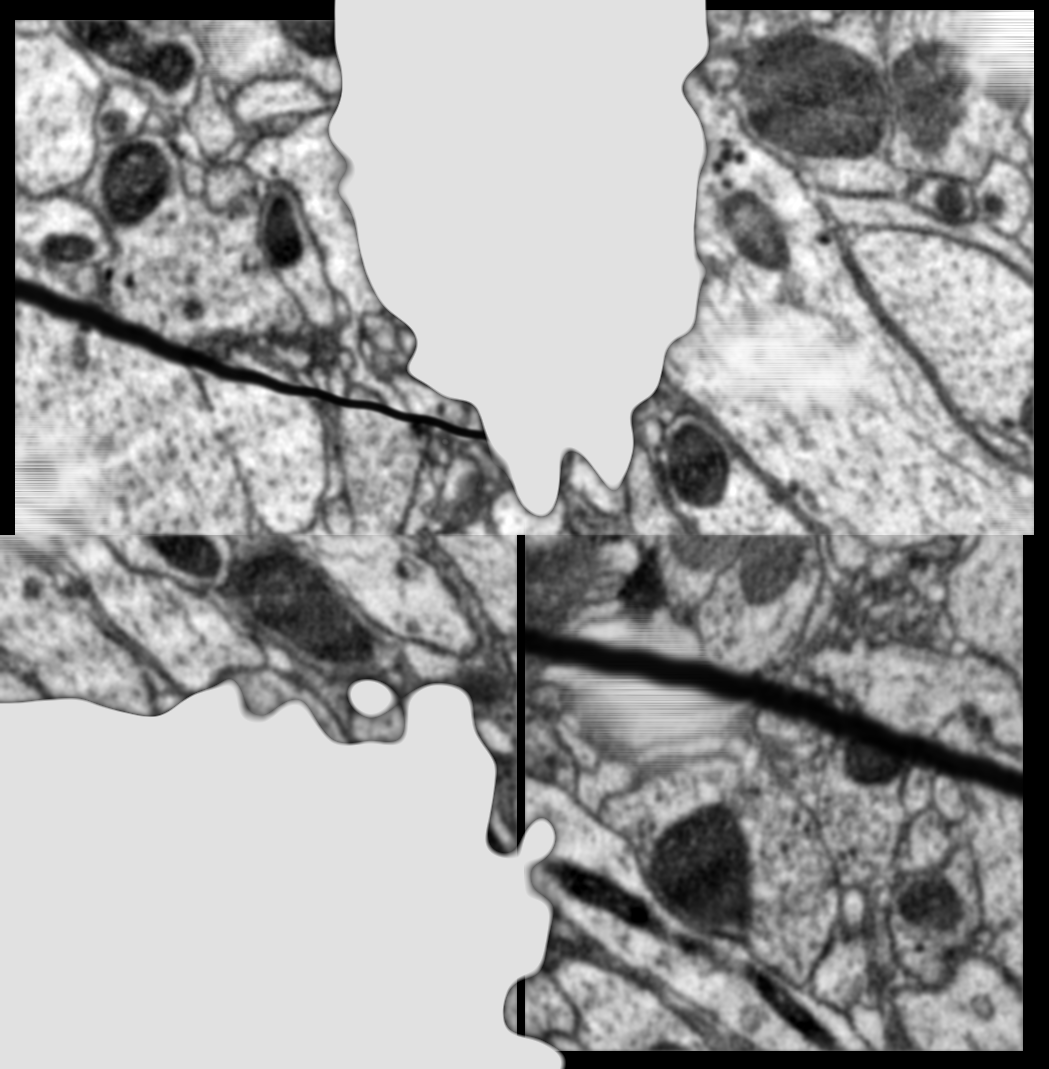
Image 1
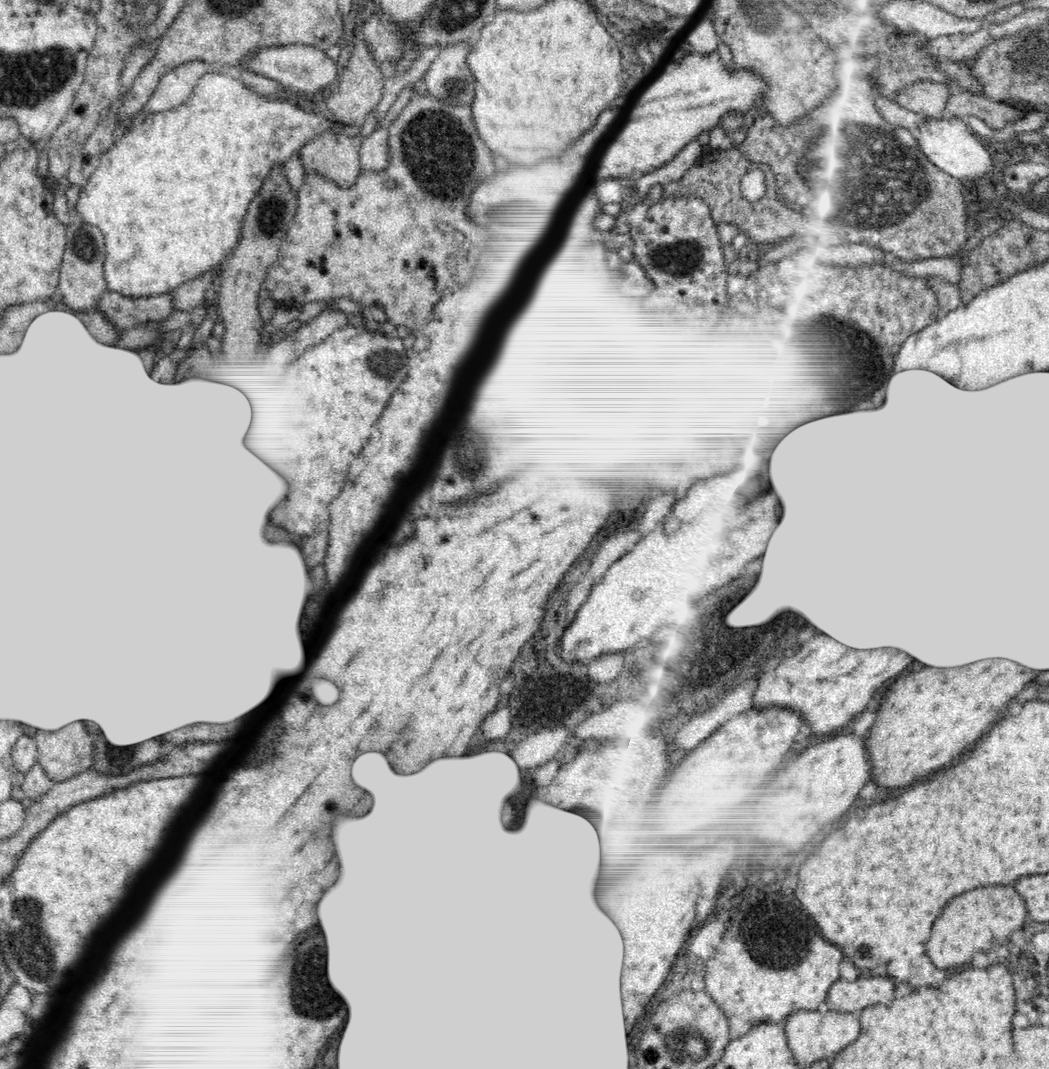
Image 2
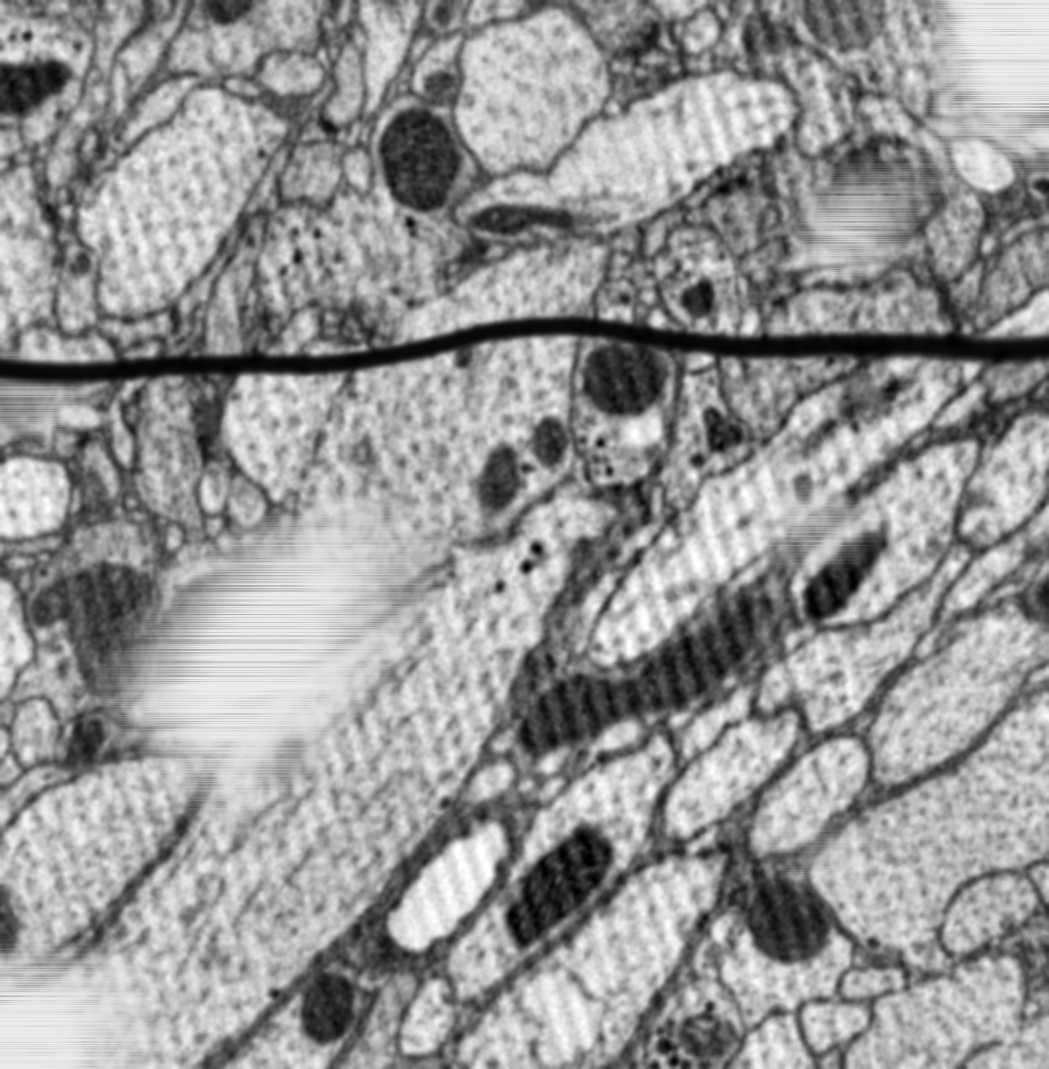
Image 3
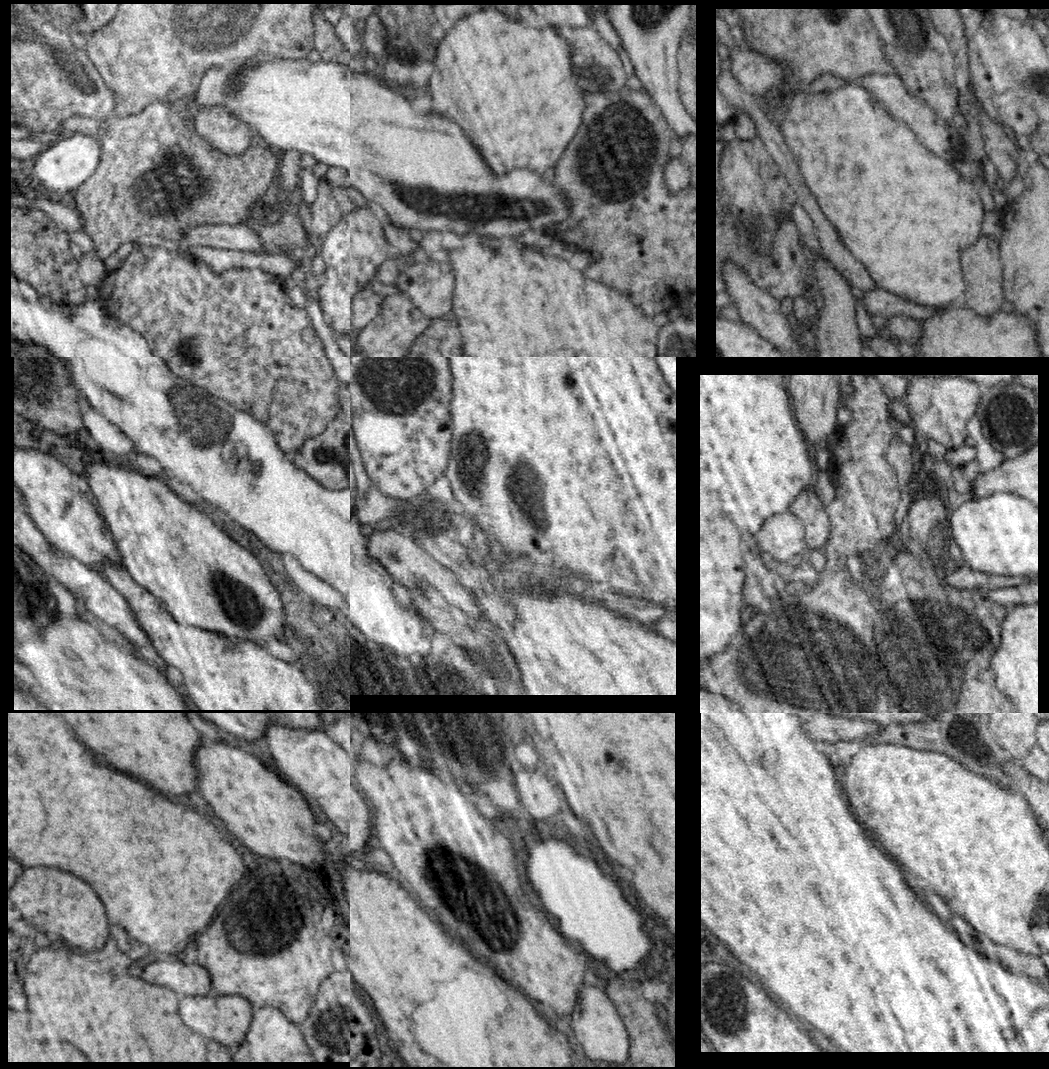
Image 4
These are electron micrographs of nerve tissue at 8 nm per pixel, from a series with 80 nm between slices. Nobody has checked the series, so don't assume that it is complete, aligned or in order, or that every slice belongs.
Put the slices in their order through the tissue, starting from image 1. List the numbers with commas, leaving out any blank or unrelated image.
1, 2, 3, 4

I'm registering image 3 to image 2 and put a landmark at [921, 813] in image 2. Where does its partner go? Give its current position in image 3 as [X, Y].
[928, 803]

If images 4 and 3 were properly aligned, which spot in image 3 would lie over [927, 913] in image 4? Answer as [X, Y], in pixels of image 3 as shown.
[122, 926]

